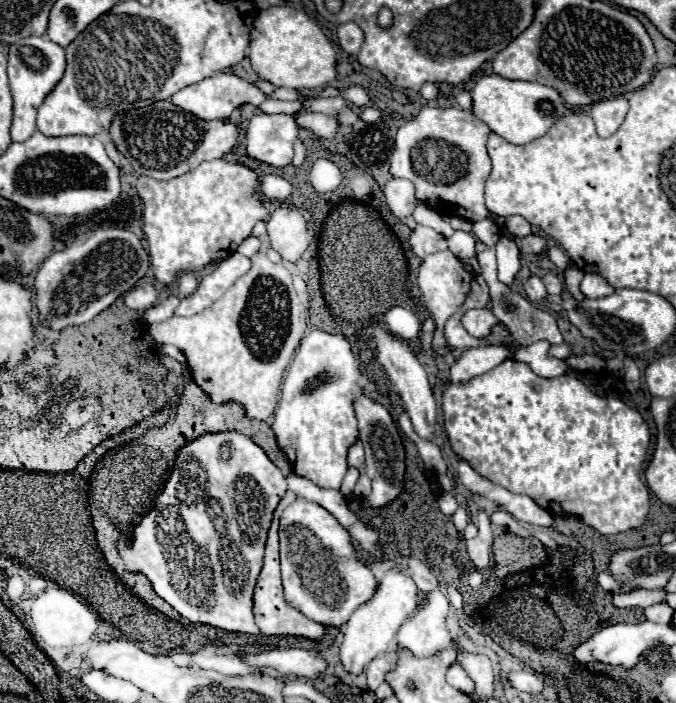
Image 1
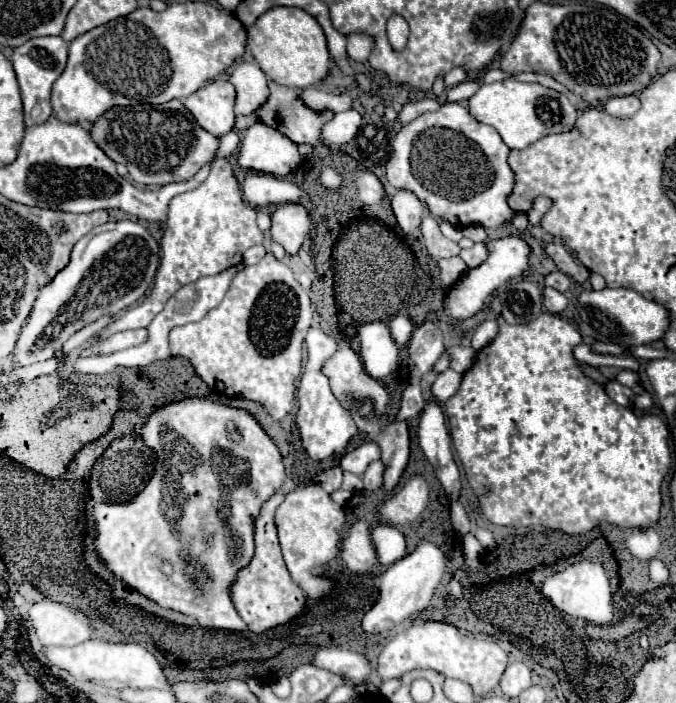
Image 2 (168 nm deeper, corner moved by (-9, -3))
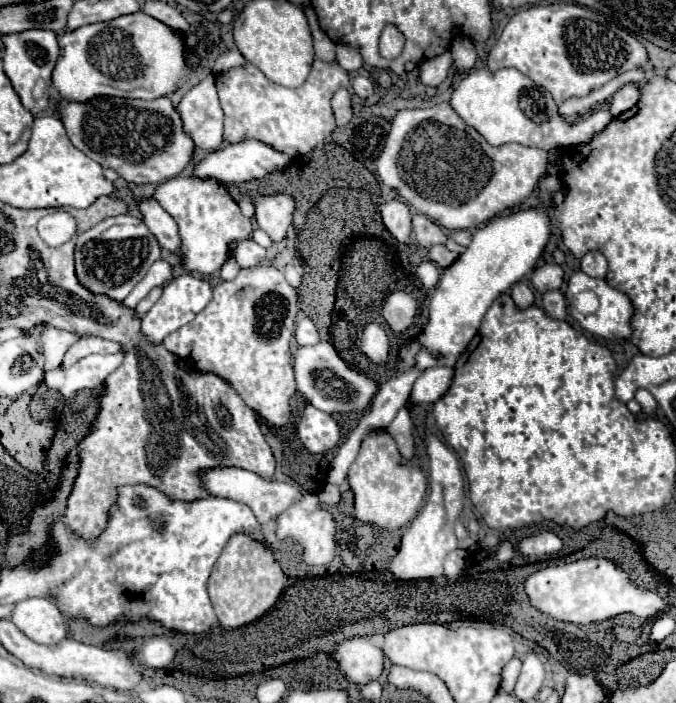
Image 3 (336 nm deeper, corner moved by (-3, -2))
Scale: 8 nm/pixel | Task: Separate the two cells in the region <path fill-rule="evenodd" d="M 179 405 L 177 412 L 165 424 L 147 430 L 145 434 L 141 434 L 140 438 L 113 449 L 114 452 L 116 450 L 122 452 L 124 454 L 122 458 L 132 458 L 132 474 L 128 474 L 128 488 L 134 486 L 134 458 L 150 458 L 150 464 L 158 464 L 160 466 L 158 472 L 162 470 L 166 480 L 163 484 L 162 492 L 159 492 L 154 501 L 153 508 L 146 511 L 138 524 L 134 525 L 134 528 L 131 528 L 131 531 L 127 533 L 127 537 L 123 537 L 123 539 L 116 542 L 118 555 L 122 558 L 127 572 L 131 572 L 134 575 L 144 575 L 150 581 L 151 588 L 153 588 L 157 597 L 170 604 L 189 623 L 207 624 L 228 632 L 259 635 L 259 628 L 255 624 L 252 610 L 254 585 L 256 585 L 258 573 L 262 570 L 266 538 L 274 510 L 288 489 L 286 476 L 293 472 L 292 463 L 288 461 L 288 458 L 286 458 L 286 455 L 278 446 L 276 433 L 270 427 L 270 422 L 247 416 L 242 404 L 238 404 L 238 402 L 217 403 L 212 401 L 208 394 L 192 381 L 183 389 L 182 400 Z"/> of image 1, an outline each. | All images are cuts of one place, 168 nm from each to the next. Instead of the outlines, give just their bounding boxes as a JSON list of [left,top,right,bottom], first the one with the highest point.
[[113,381,293,488],[116,430,288,635]]

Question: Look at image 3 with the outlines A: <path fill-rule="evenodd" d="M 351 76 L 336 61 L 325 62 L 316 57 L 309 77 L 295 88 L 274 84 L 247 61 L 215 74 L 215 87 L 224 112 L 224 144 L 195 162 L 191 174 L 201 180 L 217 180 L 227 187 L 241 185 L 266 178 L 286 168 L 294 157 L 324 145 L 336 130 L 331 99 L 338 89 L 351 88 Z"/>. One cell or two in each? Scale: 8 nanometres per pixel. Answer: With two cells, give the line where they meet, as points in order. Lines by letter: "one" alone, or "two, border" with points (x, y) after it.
A: two, border (224, 144), (237, 143), (250, 138), (258, 139), (292, 158)

